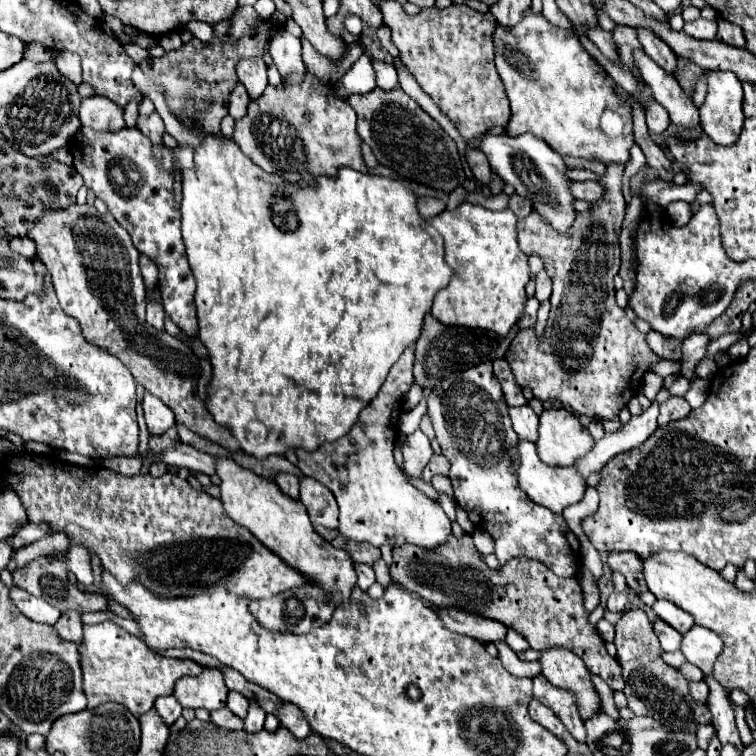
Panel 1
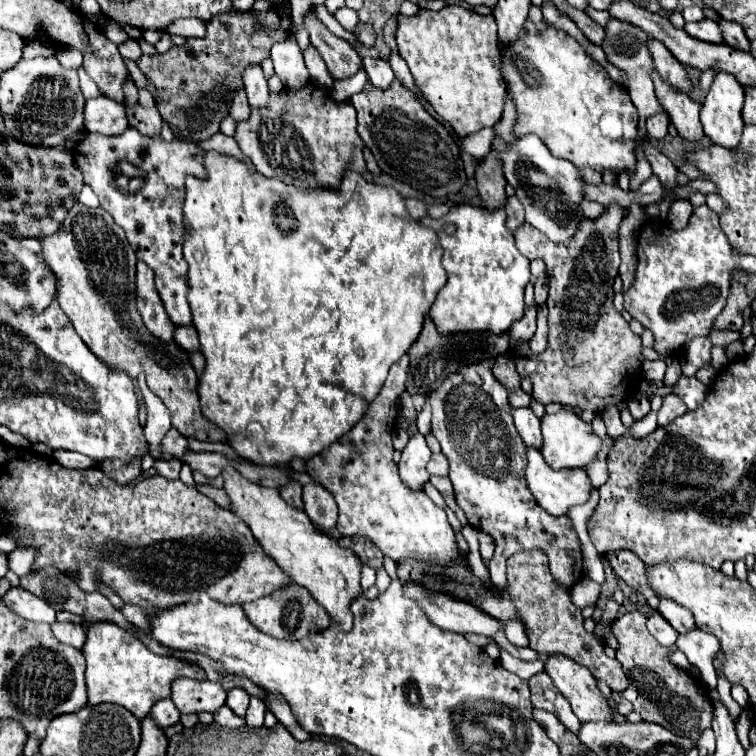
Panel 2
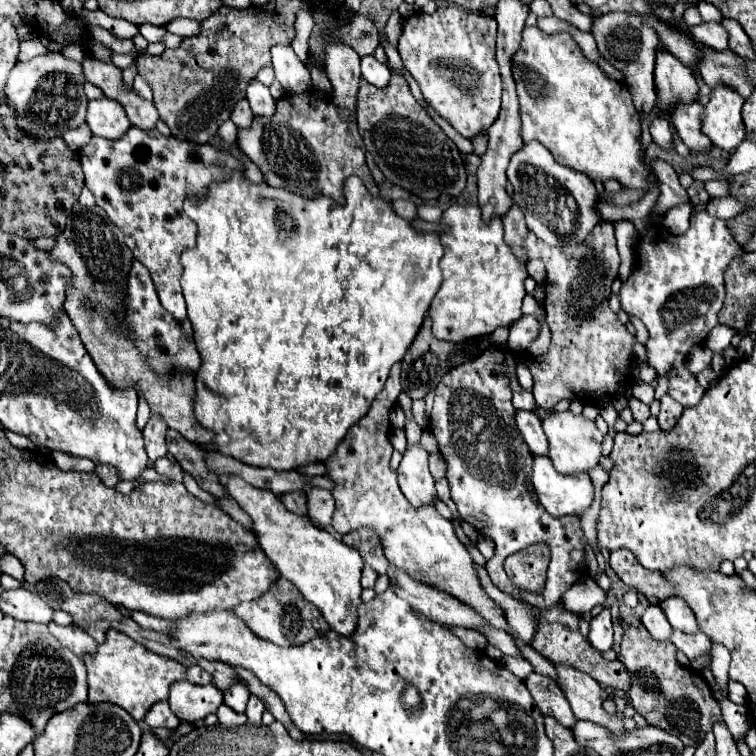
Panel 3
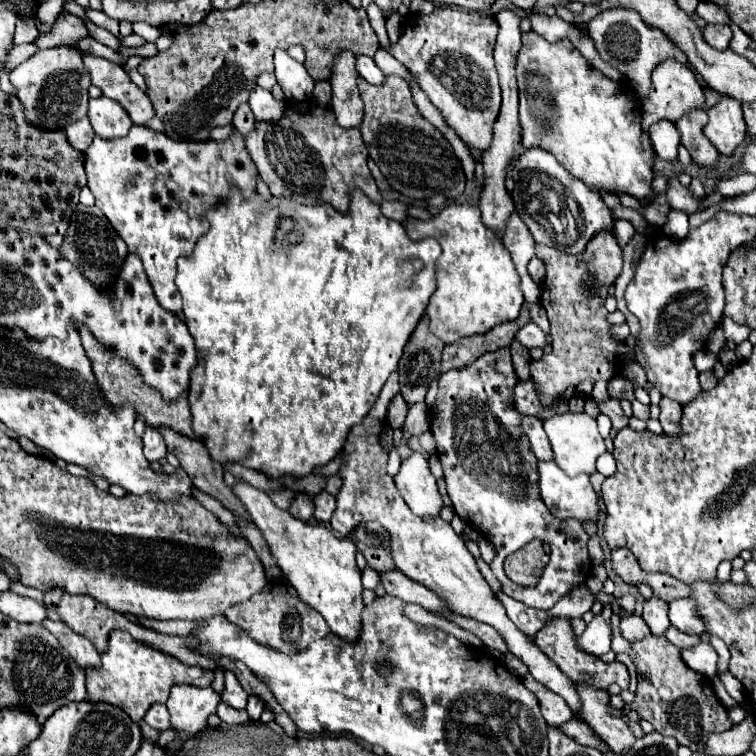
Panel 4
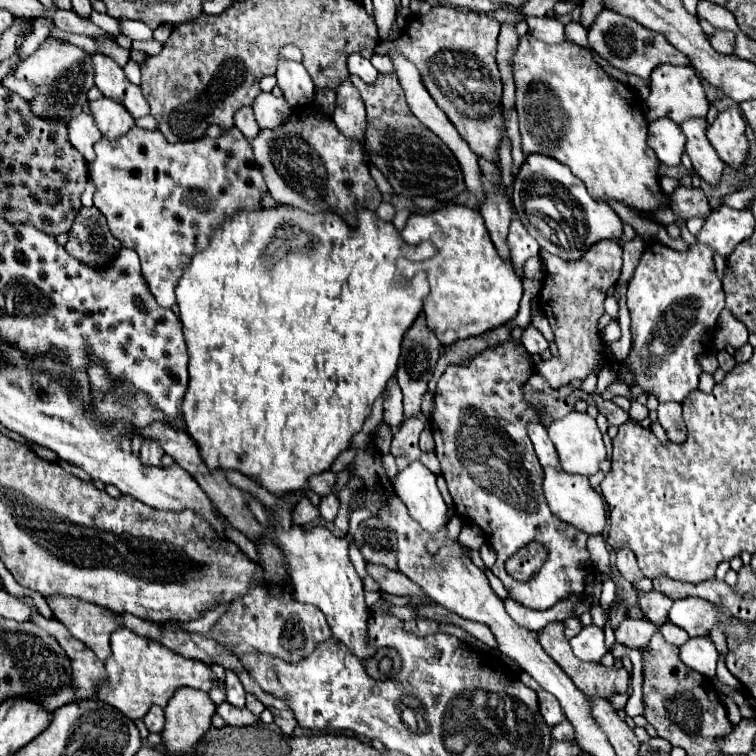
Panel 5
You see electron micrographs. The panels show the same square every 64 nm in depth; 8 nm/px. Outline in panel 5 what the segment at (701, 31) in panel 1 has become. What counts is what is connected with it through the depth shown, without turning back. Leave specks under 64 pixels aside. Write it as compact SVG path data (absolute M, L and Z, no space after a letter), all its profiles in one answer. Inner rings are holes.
M718 30L718 32L710 38L710 44L712 44L712 48L716 48L716 52L730 56L730 54L734 54L734 38L736 38L736 36L734 36L732 32Z

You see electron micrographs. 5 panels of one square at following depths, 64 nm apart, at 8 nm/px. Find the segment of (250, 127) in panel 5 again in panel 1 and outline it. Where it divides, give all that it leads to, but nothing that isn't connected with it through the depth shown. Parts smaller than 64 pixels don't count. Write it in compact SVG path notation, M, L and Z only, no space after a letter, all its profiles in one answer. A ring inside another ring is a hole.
M238 84L238 88L232 92L232 96L230 96L230 116L234 118L234 120L238 120L238 118L242 118L242 116L246 116L246 108L248 108L248 104L250 104L250 98L248 98L248 94L246 94L246 88L242 86L242 84Z

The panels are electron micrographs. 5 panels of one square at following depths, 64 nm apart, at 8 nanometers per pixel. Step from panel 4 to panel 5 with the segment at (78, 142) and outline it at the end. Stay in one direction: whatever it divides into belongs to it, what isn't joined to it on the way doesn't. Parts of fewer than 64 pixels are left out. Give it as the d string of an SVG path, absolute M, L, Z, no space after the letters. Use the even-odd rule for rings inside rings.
M78 114L68 122L70 142L80 150L82 156L86 156L86 162L94 160L94 144L102 140L102 132L96 128L92 116Z

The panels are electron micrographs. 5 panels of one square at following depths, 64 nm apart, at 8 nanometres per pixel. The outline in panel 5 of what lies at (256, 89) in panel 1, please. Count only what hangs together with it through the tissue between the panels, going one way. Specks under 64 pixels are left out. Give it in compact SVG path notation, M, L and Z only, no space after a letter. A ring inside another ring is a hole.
M260 92L252 108L260 128L276 128L292 114L292 106L284 98L276 98L270 92Z

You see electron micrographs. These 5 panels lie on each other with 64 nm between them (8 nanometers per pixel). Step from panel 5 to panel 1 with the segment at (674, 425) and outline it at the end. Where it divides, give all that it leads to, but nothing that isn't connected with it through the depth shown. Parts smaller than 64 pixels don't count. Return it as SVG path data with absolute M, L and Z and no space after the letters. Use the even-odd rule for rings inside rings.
M670 396L666 402L660 404L660 416L658 416L658 426L664 426L672 420L680 420L690 412L690 404L682 396Z

